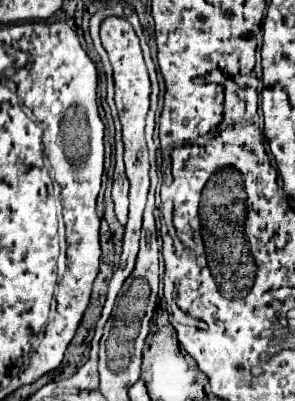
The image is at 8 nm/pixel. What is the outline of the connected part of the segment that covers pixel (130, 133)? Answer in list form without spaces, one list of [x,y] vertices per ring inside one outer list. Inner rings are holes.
[[[110,16],[102,22],[100,28],[100,38],[102,46],[110,56],[110,64],[114,68],[114,86],[116,86],[116,108],[120,114],[122,122],[122,142],[124,142],[124,164],[126,164],[126,176],[130,180],[130,214],[128,214],[128,224],[124,226],[124,248],[122,248],[122,258],[120,266],[114,272],[110,284],[108,284],[108,300],[104,306],[104,314],[100,318],[100,324],[104,324],[114,308],[116,296],[126,282],[126,278],[132,274],[134,264],[136,264],[136,254],[138,254],[138,240],[140,240],[140,228],[142,228],[142,212],[146,206],[146,196],[150,188],[150,160],[148,160],[148,148],[146,148],[146,138],[144,138],[144,126],[146,126],[146,114],[150,108],[150,80],[146,72],[146,64],[142,60],[142,50],[138,44],[138,36],[134,28],[118,16]]]

